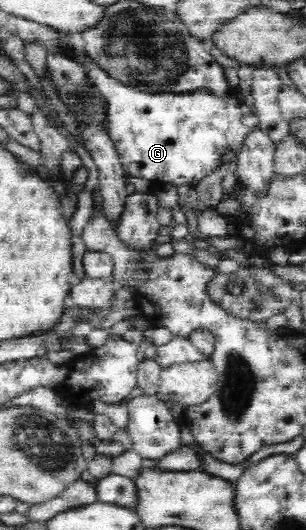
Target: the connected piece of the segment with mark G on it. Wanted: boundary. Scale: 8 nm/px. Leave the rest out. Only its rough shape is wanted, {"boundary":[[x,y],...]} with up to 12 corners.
{"boundary":[[69,45],[108,101],[127,176],[197,184],[256,112],[234,96],[149,93]]}

